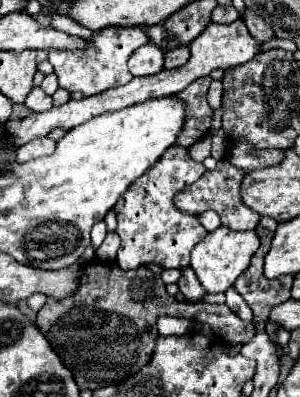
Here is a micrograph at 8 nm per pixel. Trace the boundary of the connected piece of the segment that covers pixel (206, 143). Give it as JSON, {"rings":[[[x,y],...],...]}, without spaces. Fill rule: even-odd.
{"rings":[[[204,136],[202,140],[198,140],[198,142],[188,150],[188,152],[190,152],[190,158],[196,160],[196,162],[204,162],[204,158],[210,156],[210,144],[212,144],[210,136]]]}

